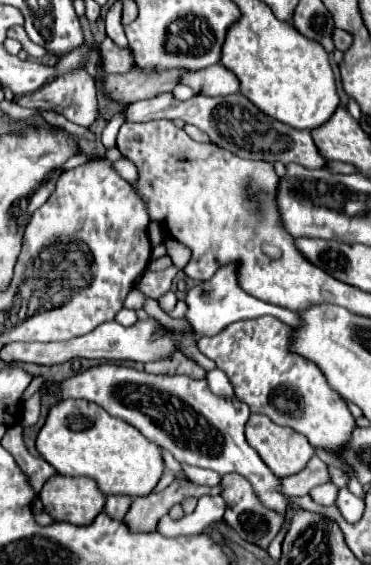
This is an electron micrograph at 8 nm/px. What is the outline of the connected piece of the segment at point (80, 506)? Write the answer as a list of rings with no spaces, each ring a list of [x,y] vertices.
[[[56,475],[38,493],[44,511],[54,521],[68,521],[74,525],[90,525],[100,511],[104,511],[106,497],[92,479],[76,479]]]

